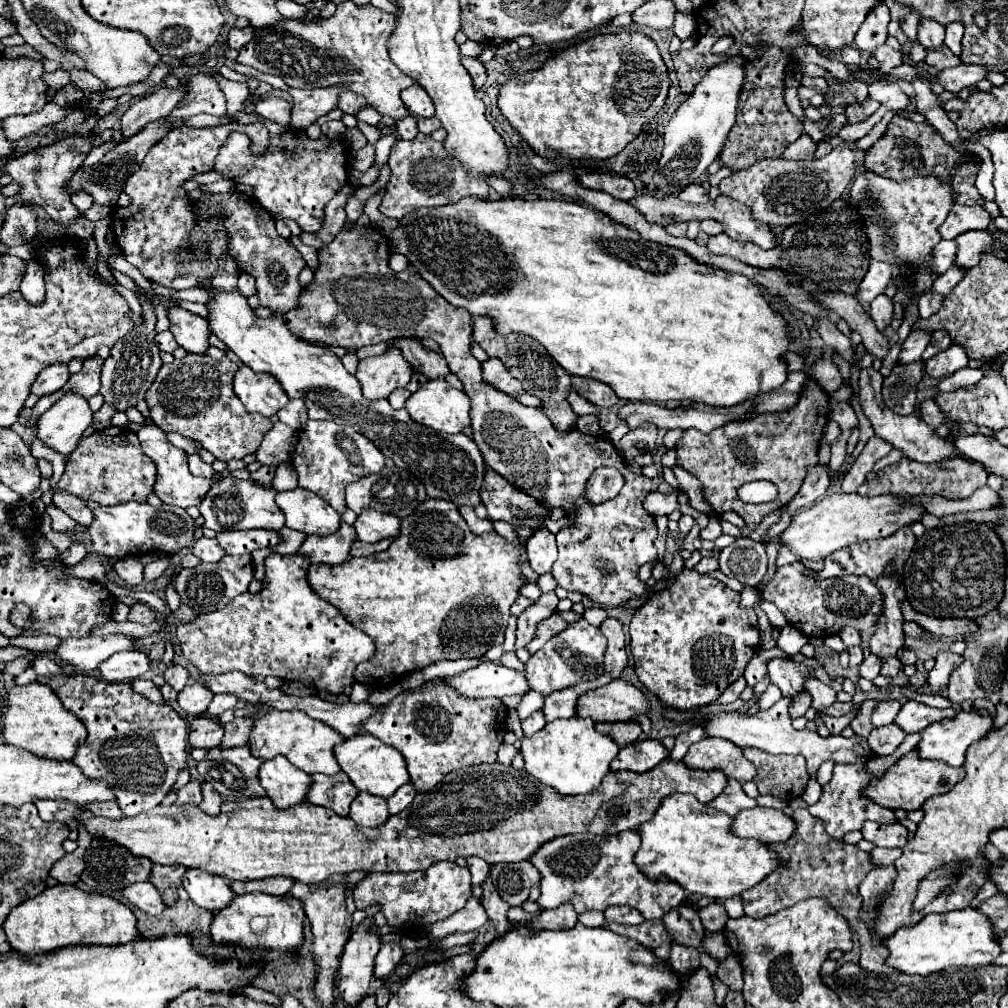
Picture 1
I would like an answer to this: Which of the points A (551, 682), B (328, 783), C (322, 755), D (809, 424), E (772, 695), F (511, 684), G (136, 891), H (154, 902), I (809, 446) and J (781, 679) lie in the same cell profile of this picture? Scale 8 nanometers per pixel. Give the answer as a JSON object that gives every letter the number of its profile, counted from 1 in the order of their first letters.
{"A":1,"B":2,"C":3,"D":4,"E":5,"F":6,"G":7,"H":7,"I":4,"J":8}

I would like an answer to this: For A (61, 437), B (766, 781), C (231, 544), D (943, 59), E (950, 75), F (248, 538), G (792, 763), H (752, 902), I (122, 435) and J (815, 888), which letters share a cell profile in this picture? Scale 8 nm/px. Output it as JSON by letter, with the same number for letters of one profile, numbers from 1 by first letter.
{"A":1,"B":2,"C":3,"D":4,"E":5,"F":3,"G":2,"H":6,"I":7,"J":6}

